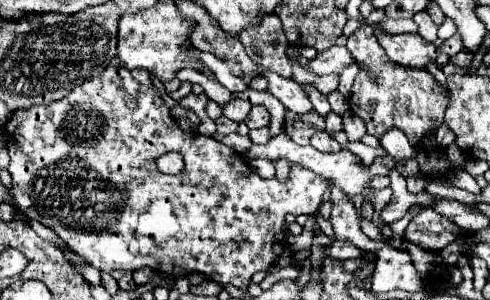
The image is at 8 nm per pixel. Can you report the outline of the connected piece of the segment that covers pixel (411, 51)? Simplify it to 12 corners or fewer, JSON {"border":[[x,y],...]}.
{"border":[[375,23],[375,37],[391,61],[427,67],[437,59],[433,43],[417,33],[391,35]]}

